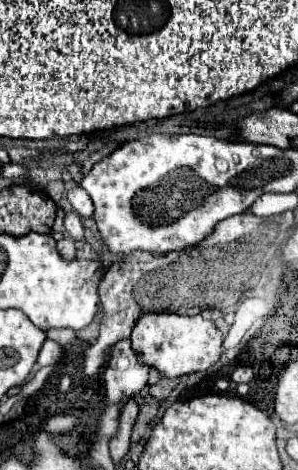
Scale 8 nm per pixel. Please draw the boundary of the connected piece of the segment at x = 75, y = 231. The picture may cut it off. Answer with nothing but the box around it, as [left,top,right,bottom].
[65,213,85,241]

